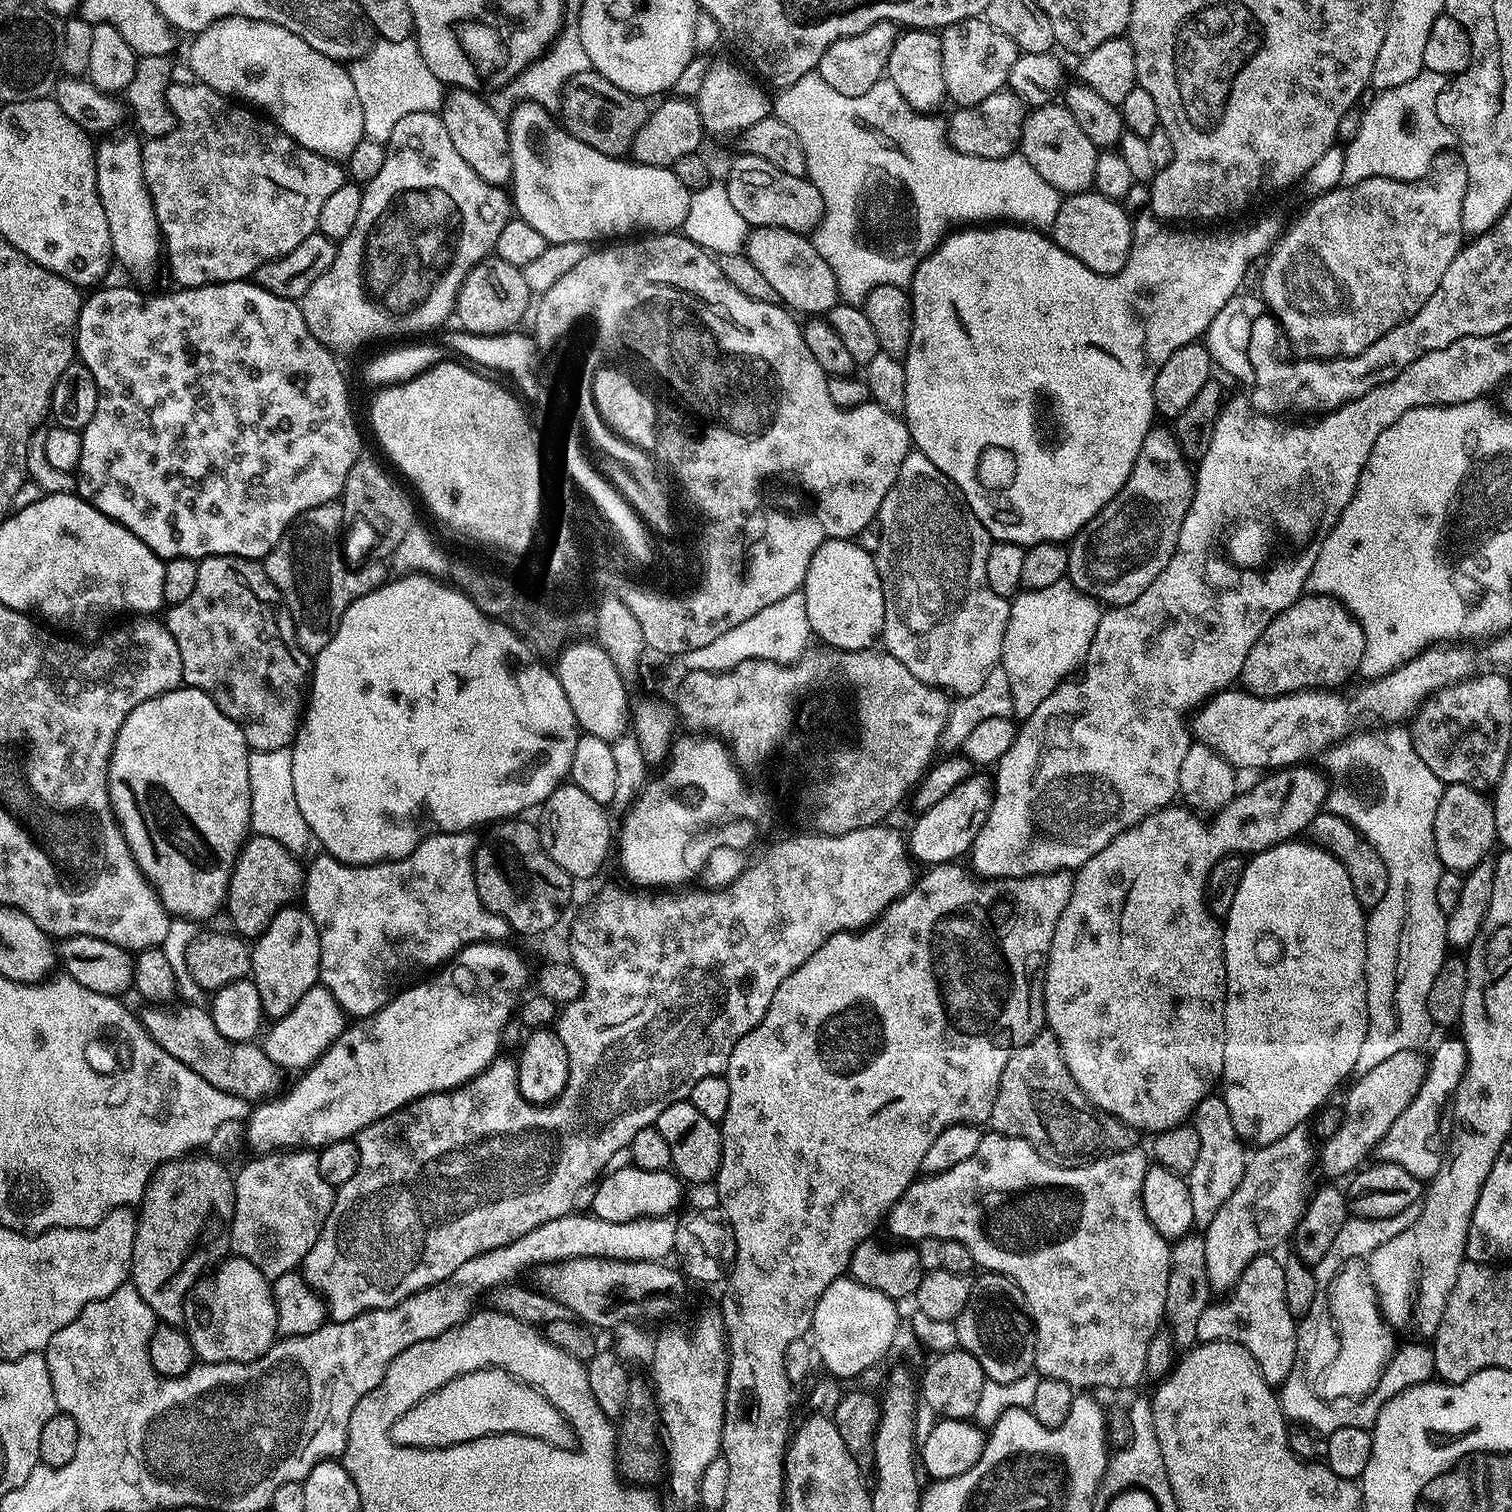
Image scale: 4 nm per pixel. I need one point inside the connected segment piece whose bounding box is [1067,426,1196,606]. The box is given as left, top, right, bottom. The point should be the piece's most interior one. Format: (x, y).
(1122, 549)

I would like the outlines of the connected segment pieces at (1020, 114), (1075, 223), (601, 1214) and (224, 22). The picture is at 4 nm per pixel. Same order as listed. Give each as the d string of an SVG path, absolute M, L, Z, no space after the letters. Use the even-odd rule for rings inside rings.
M1011 90L995 92L990 94L990 98L969 108L957 107L952 121L947 121L947 133L952 143L962 152L983 160L1004 160L1017 151L1026 117L1024 104L1025 101Z
M1089 190L1086 192L1077 192L1068 194L1060 201L1058 218L1054 218L1050 229L1050 238L1066 254L1078 258L1082 266L1094 270L1100 276L1117 276L1126 266L1128 261L1128 252L1132 249L1132 226L1133 217L1124 213L1125 205L1123 203L1111 200L1102 195L1101 192Z
M635 1166L611 1170L595 1185L596 1193L590 1212L606 1222L668 1218L680 1204L680 1188L681 1181L668 1170L644 1170Z
M226 16L212 20L191 40L188 64L199 83L210 86L226 97L239 98L257 109L265 108L260 110L267 113L286 135L306 146L306 150L314 150L330 160L340 162L351 154L360 140L365 139L362 107L349 69L341 61L332 60L326 54L314 50L310 42L302 42L298 34L290 34L290 30L269 20Z

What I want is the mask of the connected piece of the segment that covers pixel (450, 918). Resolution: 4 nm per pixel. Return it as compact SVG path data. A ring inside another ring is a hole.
M472 830L467 832L433 832L409 856L404 856L400 860L384 860L381 864L344 864L332 856L320 854L320 857L312 865L307 865L302 889L302 904L308 915L311 916L312 921L316 923L316 930L320 936L319 983L330 990L330 994L349 1017L363 1018L372 1016L377 1010L384 1008L392 1001L392 997L397 992L409 987L410 982L415 981L421 975L421 973L419 974L420 968L439 969L449 963L456 953L461 952L469 944L504 942L504 939L510 936L508 923L487 908L482 902L482 898L478 898L476 866L474 863L478 847L478 836L476 840L476 835L477 833Z

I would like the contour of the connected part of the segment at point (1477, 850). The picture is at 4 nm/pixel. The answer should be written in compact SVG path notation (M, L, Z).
M1449 784L1438 802L1438 814L1434 814L1434 842L1441 865L1447 871L1467 874L1478 862L1489 859L1492 844L1497 843L1494 804L1483 796L1479 787L1470 784Z

